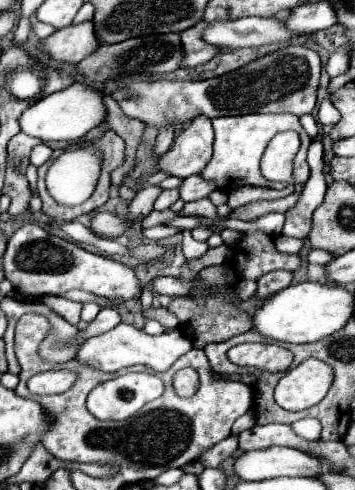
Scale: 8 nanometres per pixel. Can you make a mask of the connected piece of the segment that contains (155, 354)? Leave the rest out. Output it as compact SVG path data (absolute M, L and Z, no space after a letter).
M120 322L110 332L88 338L82 344L82 348L78 350L78 358L84 364L90 364L90 366L94 366L102 372L116 372L116 370L122 370L122 368L128 368L128 366L134 366L134 364L146 364L154 372L164 372L182 354L186 354L190 348L192 348L190 340L186 340L186 336L182 336L182 332L178 332L178 330L166 332L166 334L160 334L160 336L150 336L150 334L146 334L144 330L140 330L132 324Z

